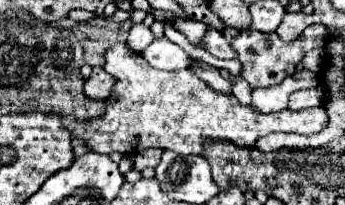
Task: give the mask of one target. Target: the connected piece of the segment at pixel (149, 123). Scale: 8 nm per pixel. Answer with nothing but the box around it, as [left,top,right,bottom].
[62,43,328,155]

